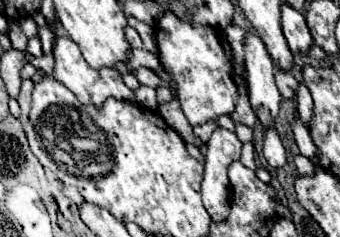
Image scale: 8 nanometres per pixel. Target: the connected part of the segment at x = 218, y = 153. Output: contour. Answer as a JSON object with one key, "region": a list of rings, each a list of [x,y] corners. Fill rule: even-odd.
{"region":[[[216,128],[206,146],[208,152],[204,162],[202,200],[212,220],[224,220],[230,212],[230,182],[226,176],[226,168],[230,162],[240,158],[242,142],[238,140],[236,132]]]}

